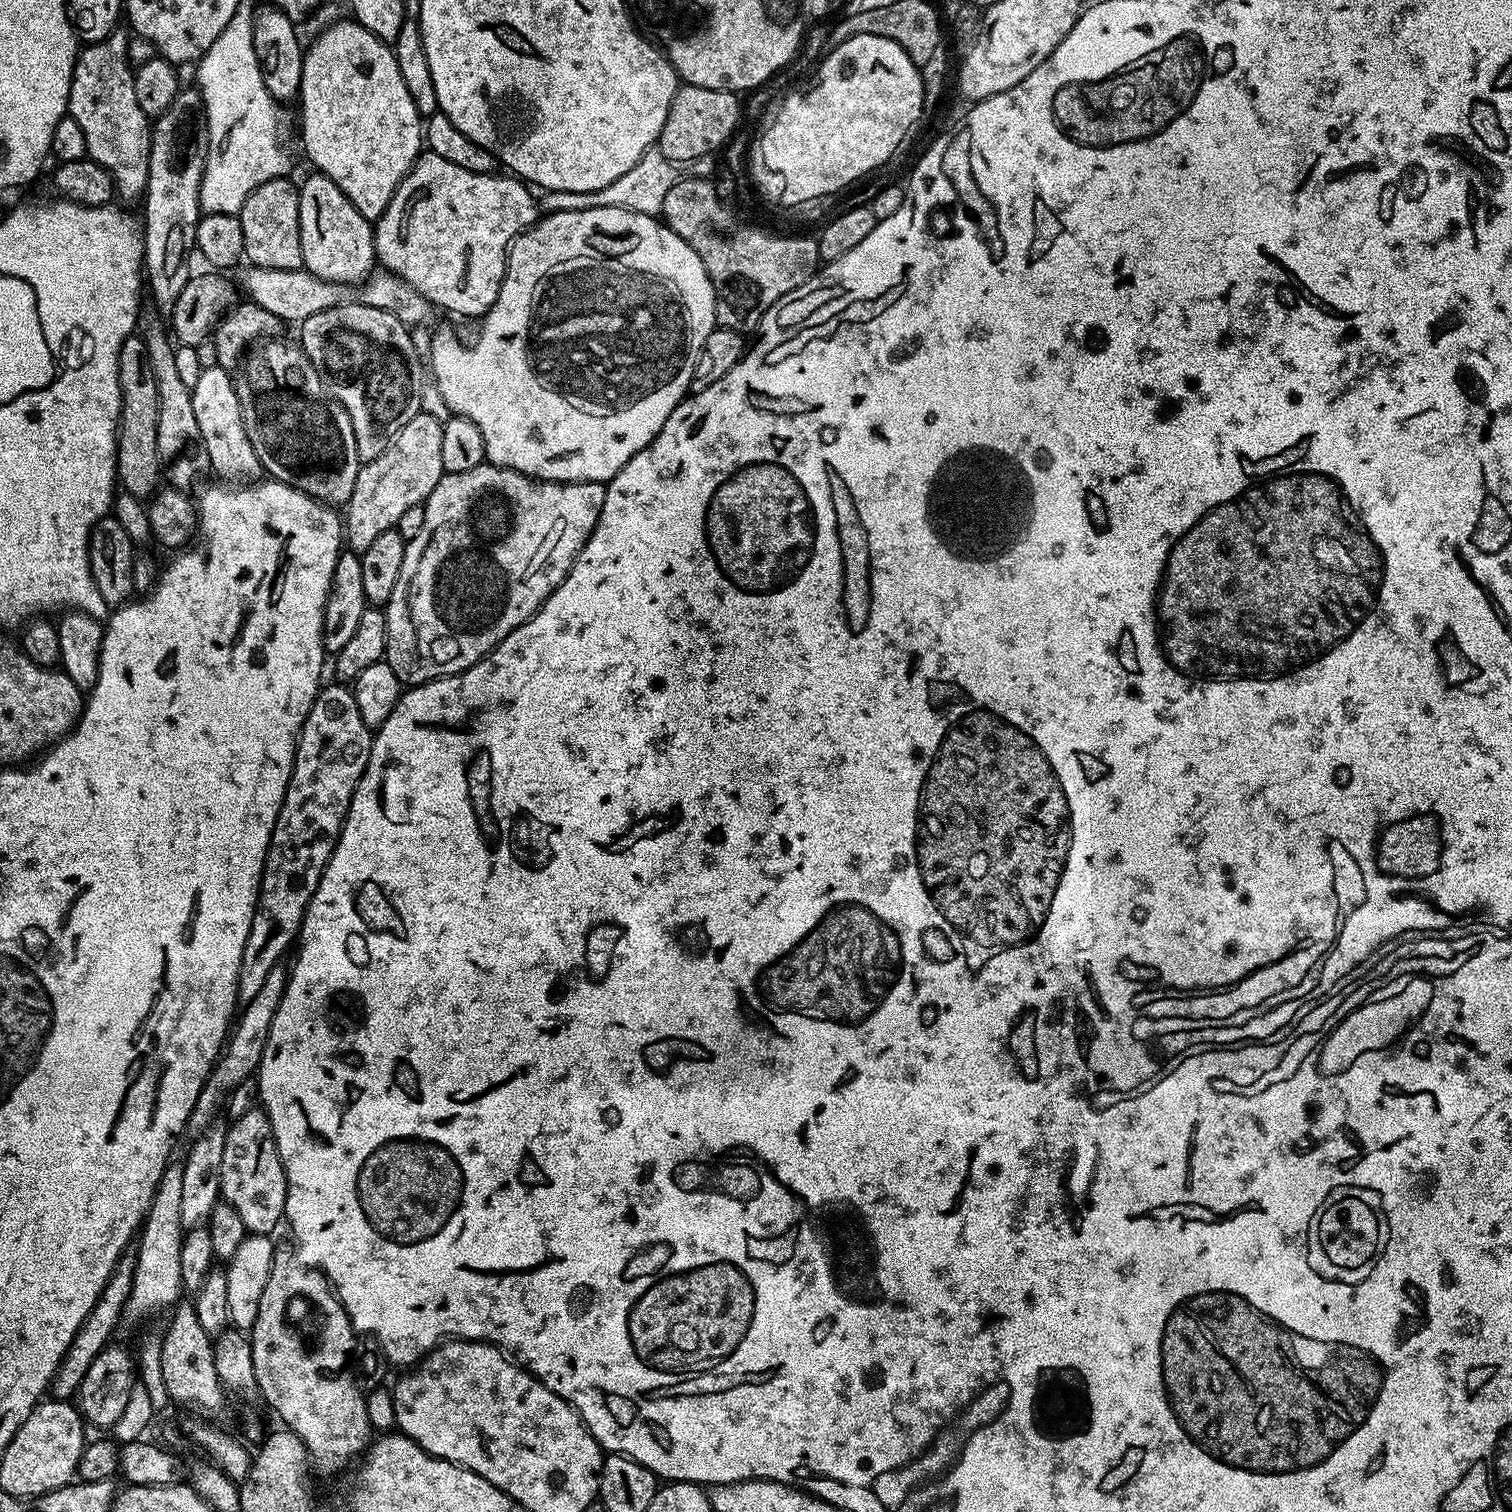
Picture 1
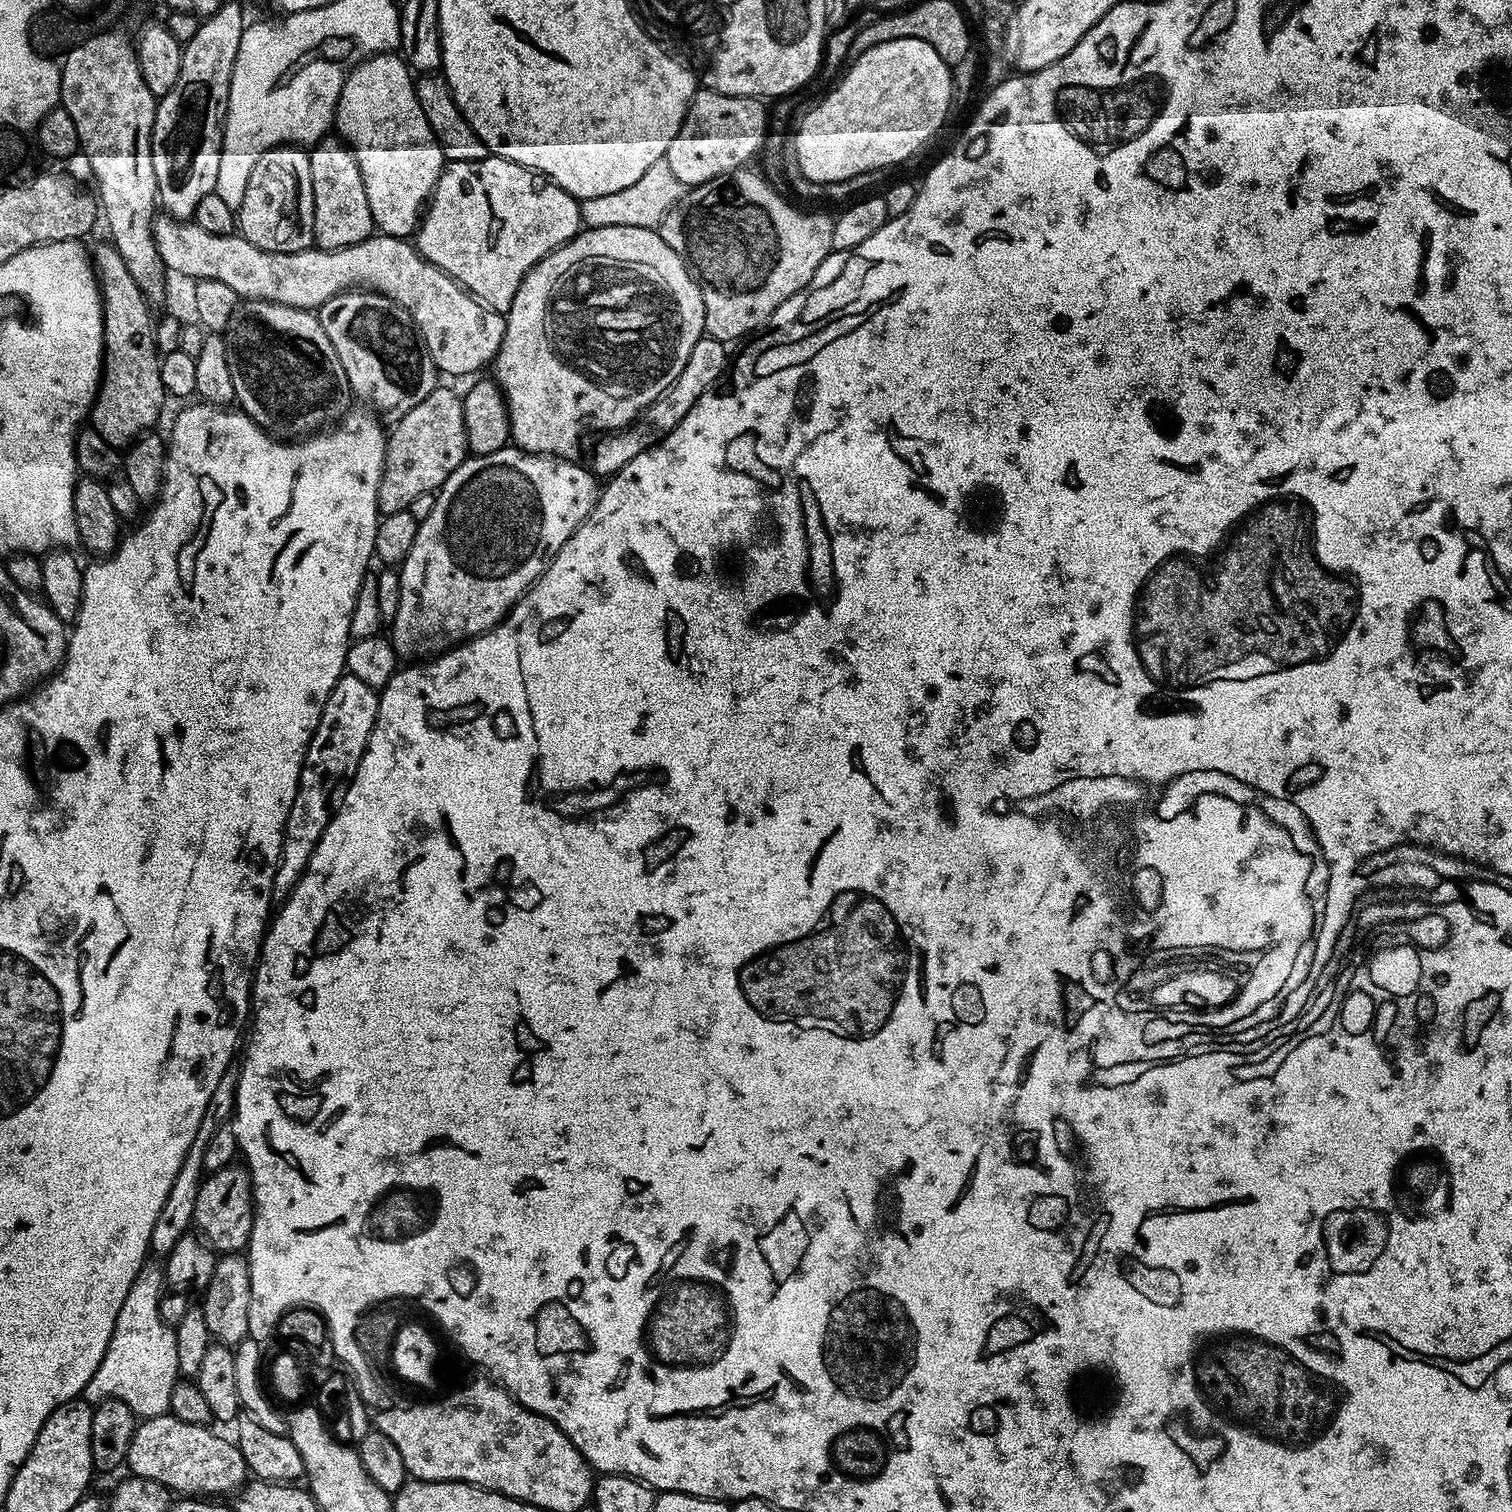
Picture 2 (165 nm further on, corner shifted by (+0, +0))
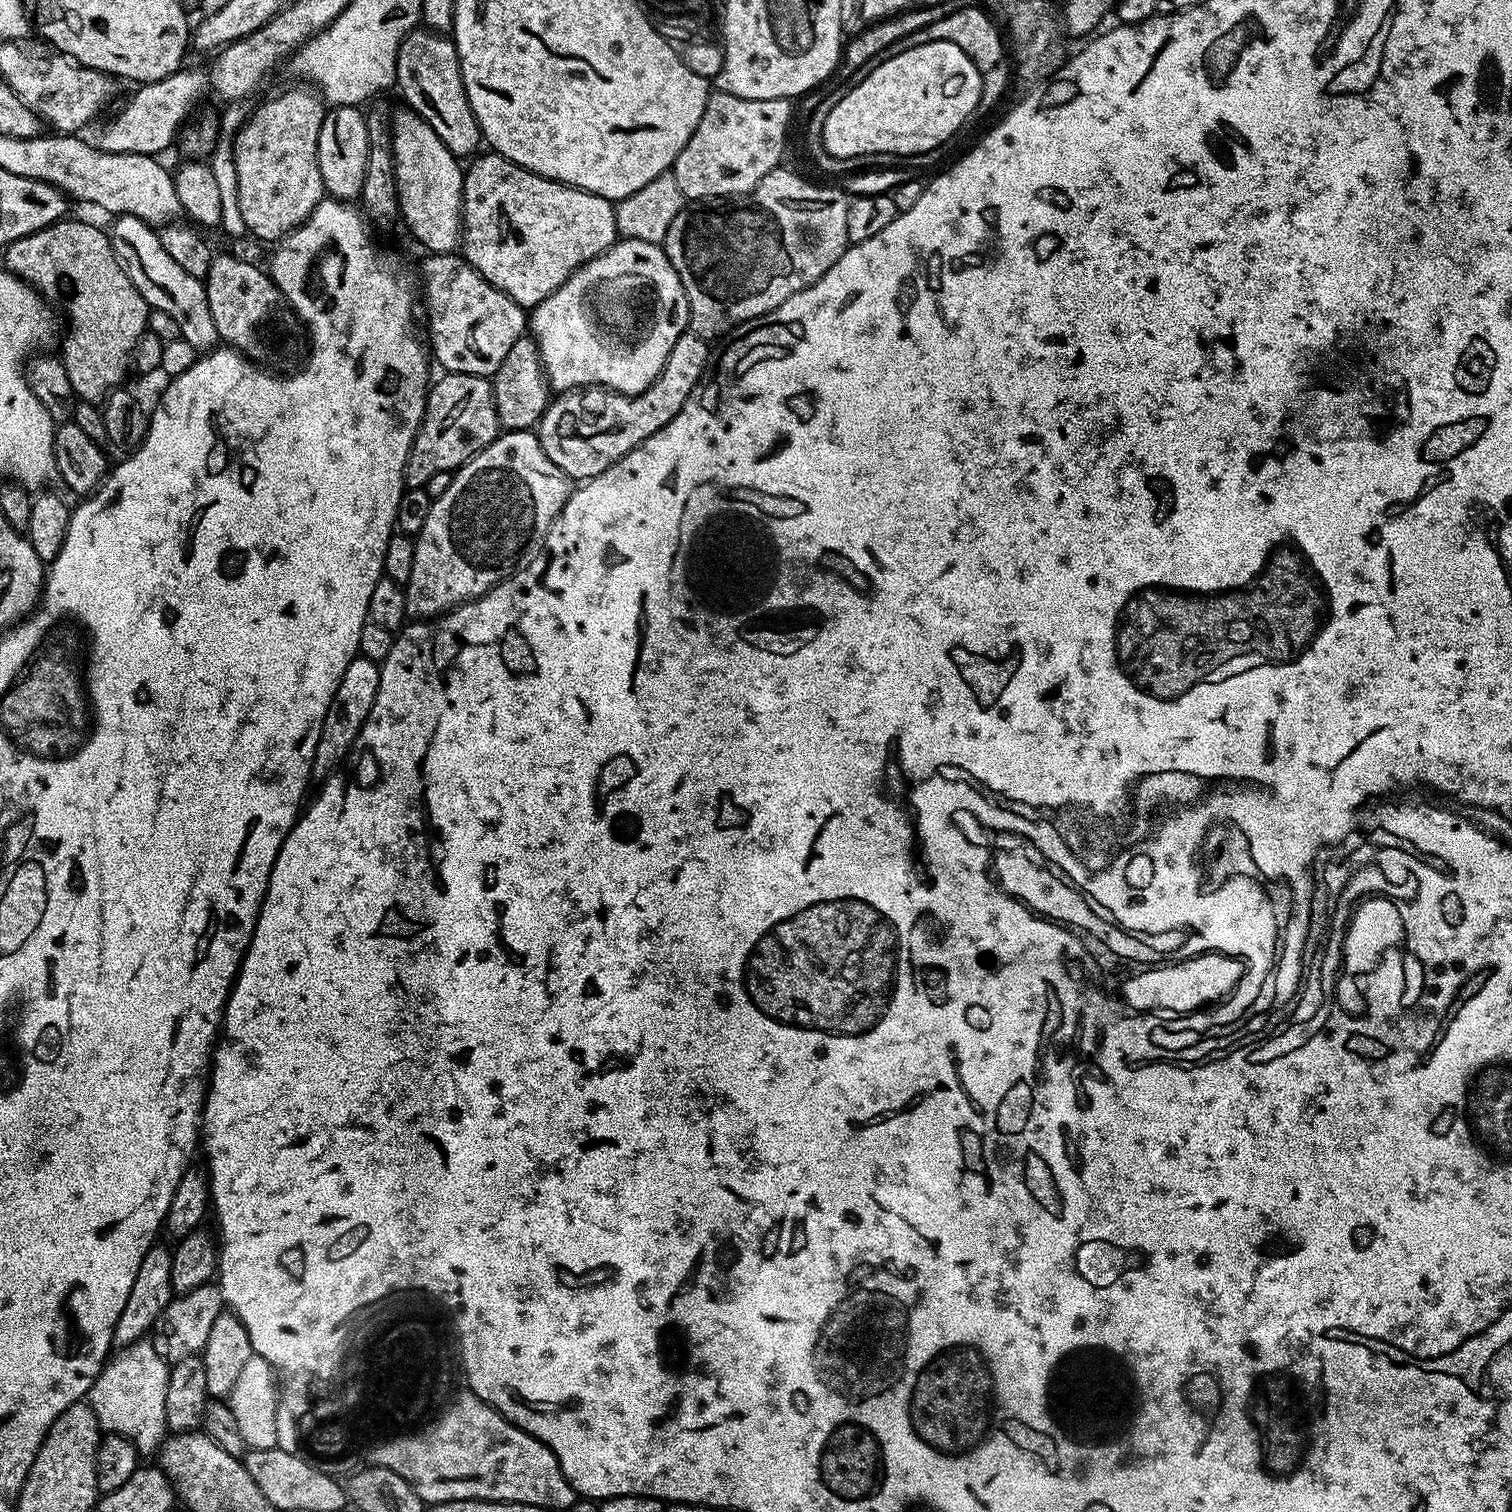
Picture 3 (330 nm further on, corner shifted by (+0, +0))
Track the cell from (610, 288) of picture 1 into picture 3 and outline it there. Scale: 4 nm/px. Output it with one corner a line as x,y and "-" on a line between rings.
620,238
601,256
596,256
593,260
581,264
567,282
558,286
558,290
554,290
554,294
550,294
543,302
531,309
530,332
536,341
536,349
540,352
540,363
553,393
559,394
573,390
583,390
589,386
599,386
614,392
621,392
623,396
637,396
638,393
646,391
658,378
660,371
663,370
674,342
678,342
678,338
689,327
688,313
688,299
684,293
684,287
674,270
674,266
668,260
667,254
664,253
663,247
659,244
642,242
641,240

